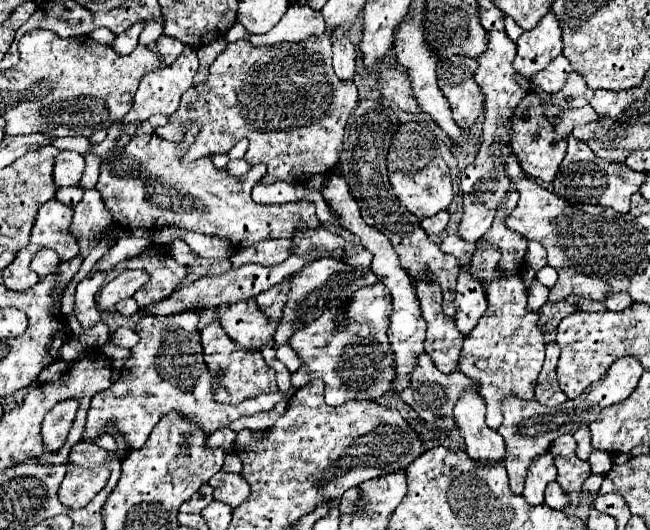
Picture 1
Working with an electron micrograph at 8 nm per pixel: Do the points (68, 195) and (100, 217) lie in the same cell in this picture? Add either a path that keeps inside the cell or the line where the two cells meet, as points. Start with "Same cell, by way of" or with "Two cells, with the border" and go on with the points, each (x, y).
Two cells, with the border (74, 208), (74, 206), (77, 205), (79, 201), (82, 201), (84, 190)

